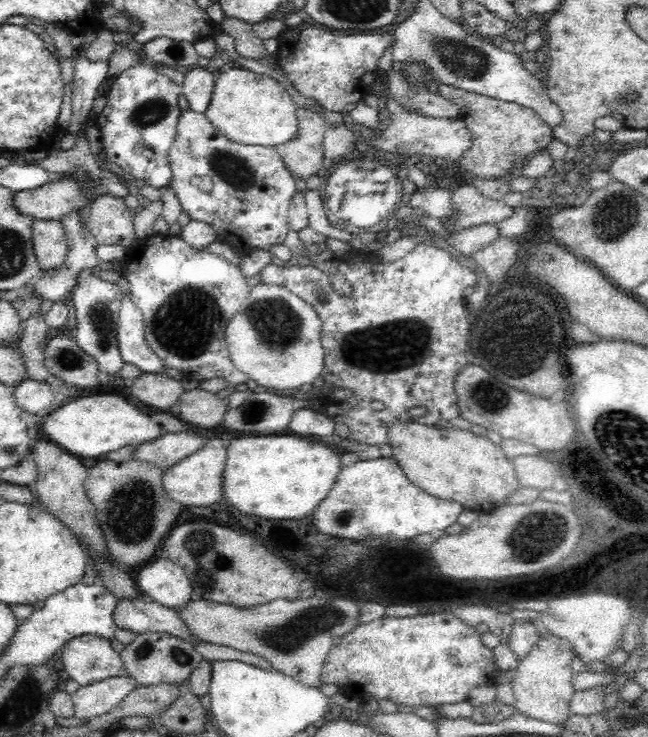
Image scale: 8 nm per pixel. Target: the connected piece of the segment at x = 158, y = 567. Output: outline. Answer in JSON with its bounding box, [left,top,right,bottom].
[135,558,191,609]

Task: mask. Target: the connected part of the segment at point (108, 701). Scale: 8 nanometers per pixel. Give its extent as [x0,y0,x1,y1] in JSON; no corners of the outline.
[71,675,137,720]

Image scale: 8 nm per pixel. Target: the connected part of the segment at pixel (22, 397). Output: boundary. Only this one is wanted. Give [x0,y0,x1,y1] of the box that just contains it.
[14,379,54,416]

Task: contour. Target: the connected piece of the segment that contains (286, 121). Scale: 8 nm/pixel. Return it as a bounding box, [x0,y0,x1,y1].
[205,68,298,148]

